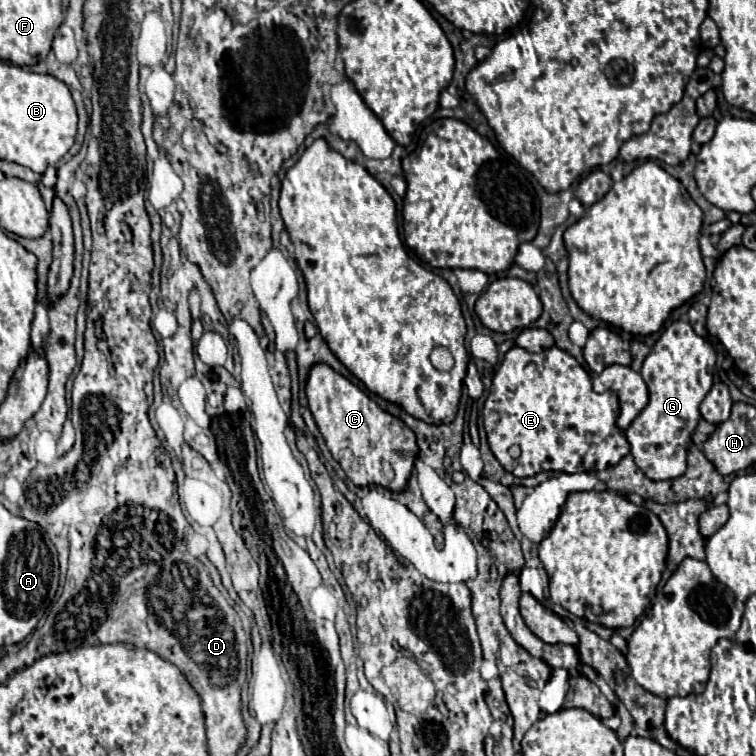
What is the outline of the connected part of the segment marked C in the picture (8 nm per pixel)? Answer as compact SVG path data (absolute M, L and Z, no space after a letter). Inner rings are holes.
M314 366L306 382L308 406L316 426L326 440L332 458L342 466L354 486L382 486L390 492L404 492L418 458L414 432L400 418L384 412L356 384L336 374L330 366ZM394 480L394 486L388 486Z

